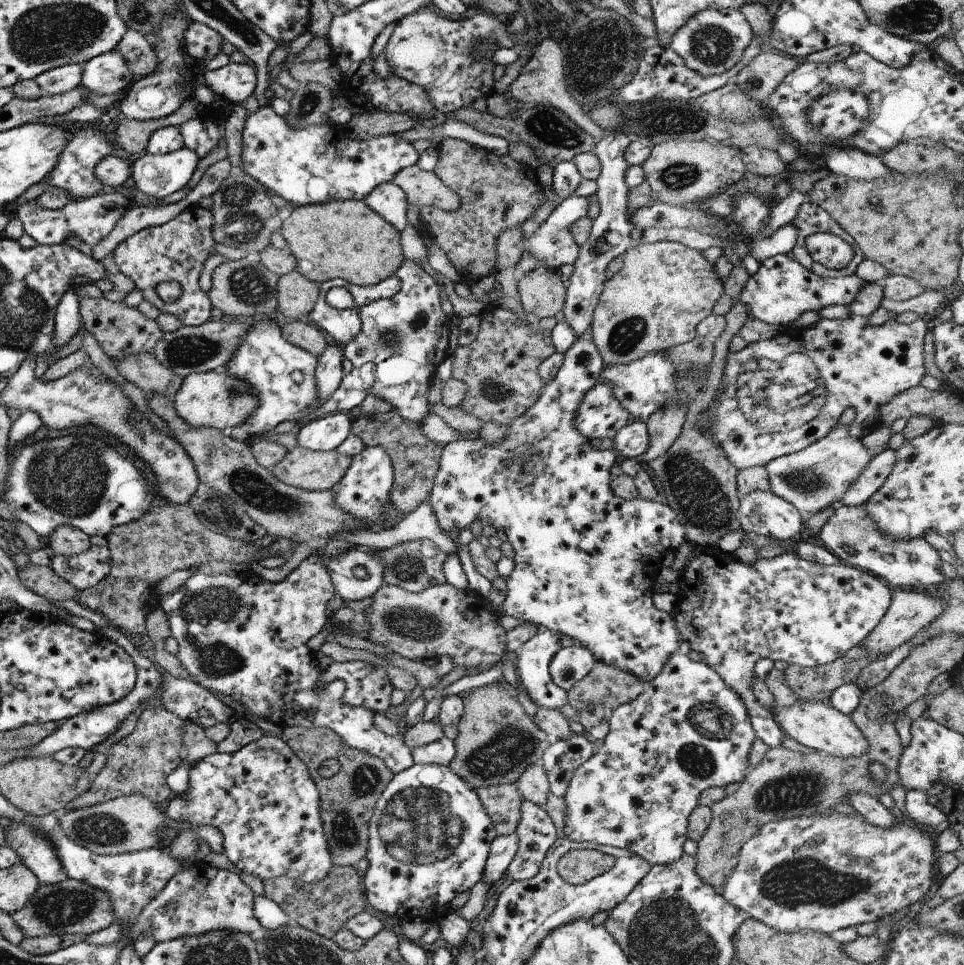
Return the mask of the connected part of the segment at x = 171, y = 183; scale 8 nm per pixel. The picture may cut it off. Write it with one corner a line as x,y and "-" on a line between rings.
181,146
167,154
144,152
130,159
130,175
139,192
163,198
181,190
189,182
197,166
197,154

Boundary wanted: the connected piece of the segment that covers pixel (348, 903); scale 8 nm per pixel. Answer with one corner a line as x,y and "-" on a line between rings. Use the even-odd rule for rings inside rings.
334,866
315,884
301,882
287,876
277,876
261,881
263,896
272,900
291,922
301,928
315,932
317,936
331,939
339,930
343,929
345,920
353,918
355,914
368,910
362,890
361,878
357,875
355,866

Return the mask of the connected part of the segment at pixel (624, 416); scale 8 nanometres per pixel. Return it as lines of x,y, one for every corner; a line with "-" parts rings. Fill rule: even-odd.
598,380
585,392
573,417
575,430
587,440
612,439
619,428
631,422
635,422
635,418
617,402
611,386

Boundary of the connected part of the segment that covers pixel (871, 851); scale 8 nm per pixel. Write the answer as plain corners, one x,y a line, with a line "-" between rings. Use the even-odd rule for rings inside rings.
834,811
827,814
811,814
799,818
781,818
775,822
767,822
759,827
759,832
751,835
749,840
740,848
737,864
733,868
733,872
723,880
723,886
718,890
720,895
727,900
731,906
743,910
748,917
758,920
776,930
777,932
797,932
797,931
819,931
823,934
831,934
837,930
856,927
861,923
873,923
879,918
887,915
894,915
901,909
908,908
919,900
929,888
931,883
935,882
935,862
933,854
936,854
935,841
925,829
921,826
909,826
909,824
897,824
889,826
889,828
875,828
871,826
861,814
836,813

